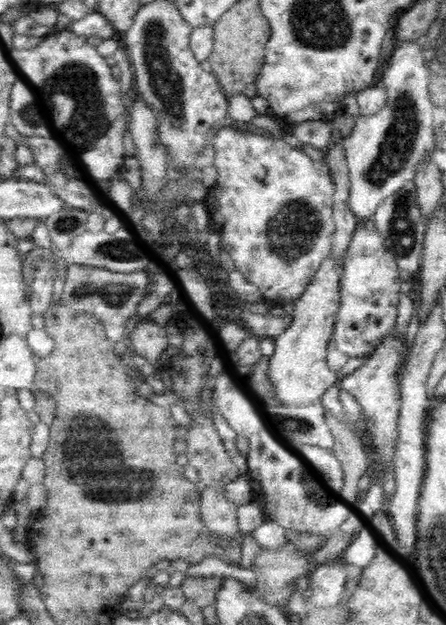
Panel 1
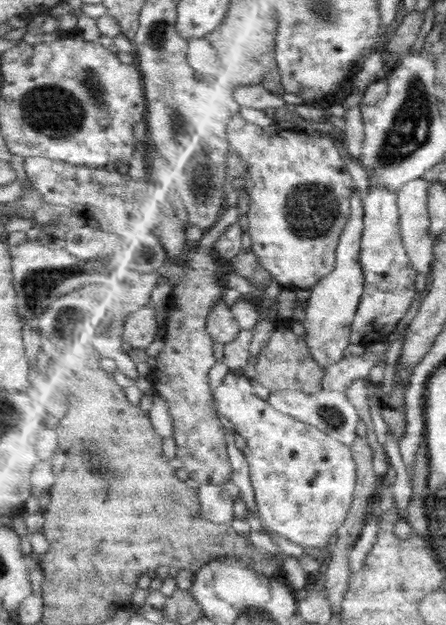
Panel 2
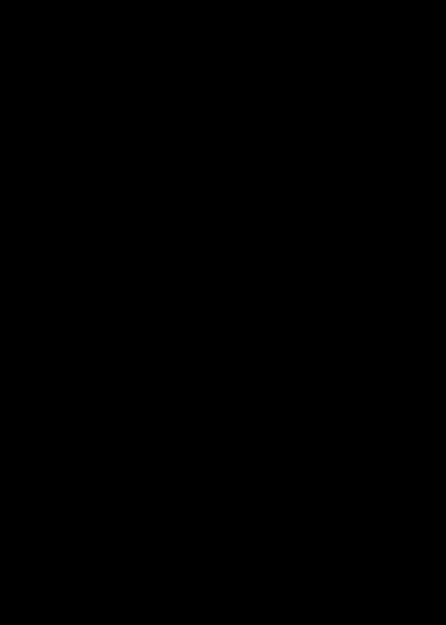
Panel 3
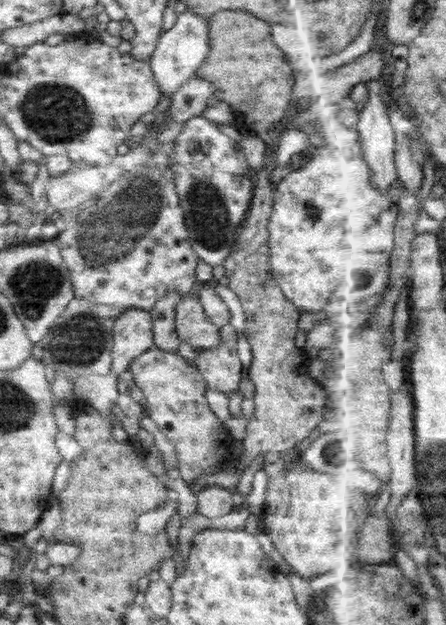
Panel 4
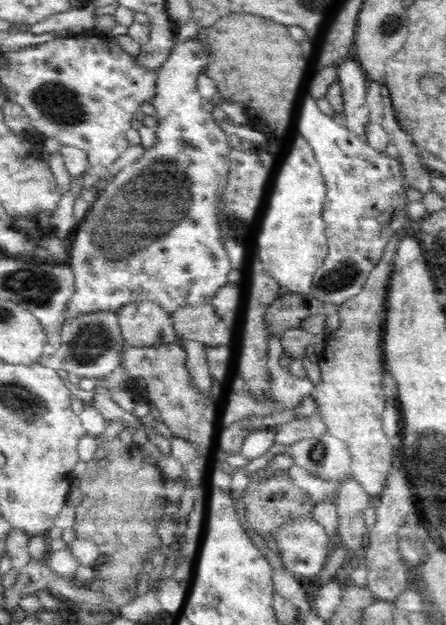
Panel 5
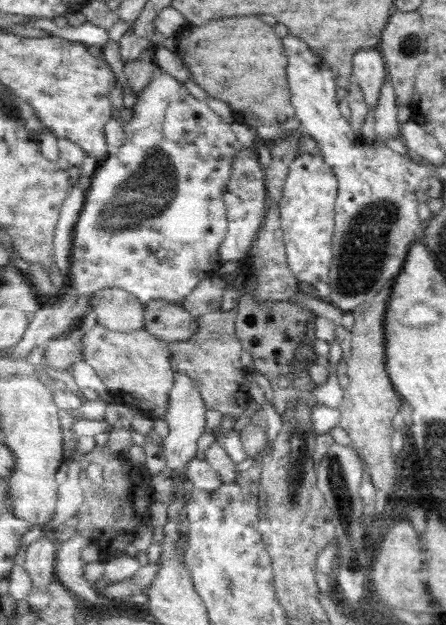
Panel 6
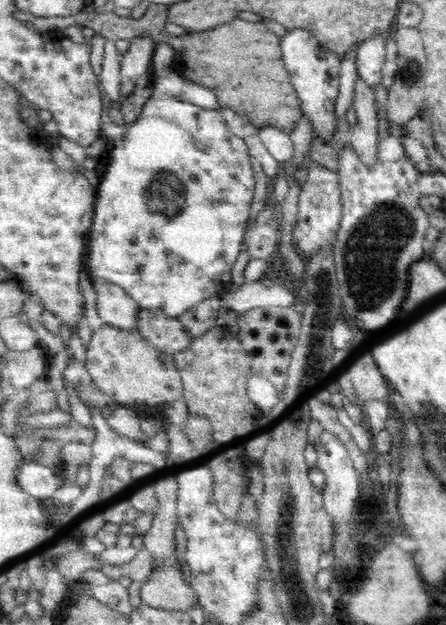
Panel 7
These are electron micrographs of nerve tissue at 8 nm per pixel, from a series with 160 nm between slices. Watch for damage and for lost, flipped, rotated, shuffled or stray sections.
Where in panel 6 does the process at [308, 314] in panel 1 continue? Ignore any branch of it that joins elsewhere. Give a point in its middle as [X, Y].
[378, 214]

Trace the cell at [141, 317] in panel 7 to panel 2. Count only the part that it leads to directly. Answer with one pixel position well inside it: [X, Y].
[223, 324]

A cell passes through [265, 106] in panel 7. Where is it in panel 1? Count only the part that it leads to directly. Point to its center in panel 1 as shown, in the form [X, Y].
[243, 33]

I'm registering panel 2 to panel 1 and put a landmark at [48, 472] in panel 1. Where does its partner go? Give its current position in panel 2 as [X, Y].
[46, 469]

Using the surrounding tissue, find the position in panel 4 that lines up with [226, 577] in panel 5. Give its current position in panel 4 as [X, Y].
[244, 590]

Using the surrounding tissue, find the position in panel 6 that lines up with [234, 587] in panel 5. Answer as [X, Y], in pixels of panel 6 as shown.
[251, 592]

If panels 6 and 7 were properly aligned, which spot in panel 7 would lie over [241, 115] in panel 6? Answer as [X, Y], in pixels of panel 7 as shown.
[247, 124]

